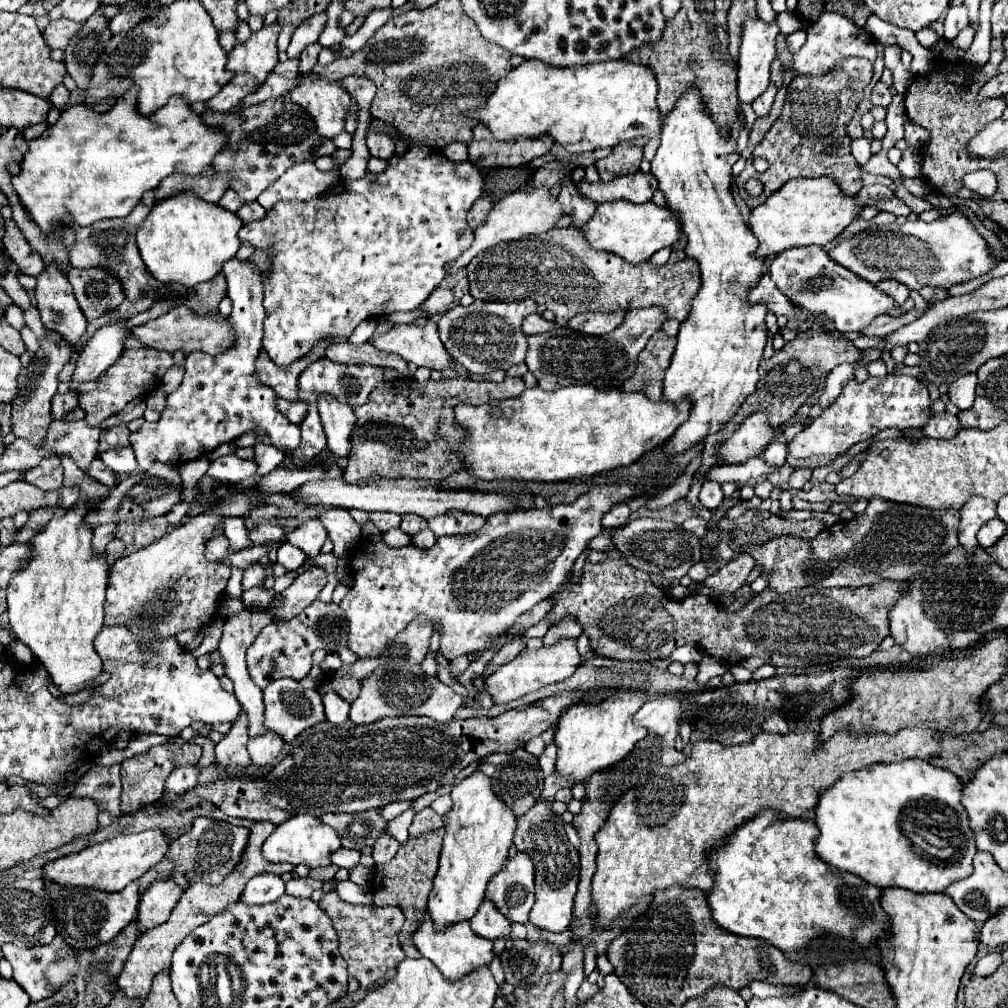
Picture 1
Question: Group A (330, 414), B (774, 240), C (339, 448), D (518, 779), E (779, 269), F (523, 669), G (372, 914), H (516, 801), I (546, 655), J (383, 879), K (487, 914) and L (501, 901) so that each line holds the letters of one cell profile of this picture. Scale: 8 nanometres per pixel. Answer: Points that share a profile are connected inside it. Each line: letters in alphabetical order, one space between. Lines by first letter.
A C
B
D H
E
F I
G
J
K
L

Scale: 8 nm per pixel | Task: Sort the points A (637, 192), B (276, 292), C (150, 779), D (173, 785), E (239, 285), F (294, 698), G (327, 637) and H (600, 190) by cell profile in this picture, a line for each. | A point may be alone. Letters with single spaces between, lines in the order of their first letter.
A H
B
C
D
E
F
G

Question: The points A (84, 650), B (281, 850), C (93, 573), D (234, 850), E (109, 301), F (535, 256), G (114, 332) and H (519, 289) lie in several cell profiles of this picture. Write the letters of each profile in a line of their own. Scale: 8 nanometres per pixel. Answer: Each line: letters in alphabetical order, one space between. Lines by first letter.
A C
B
D
E
F H
G

